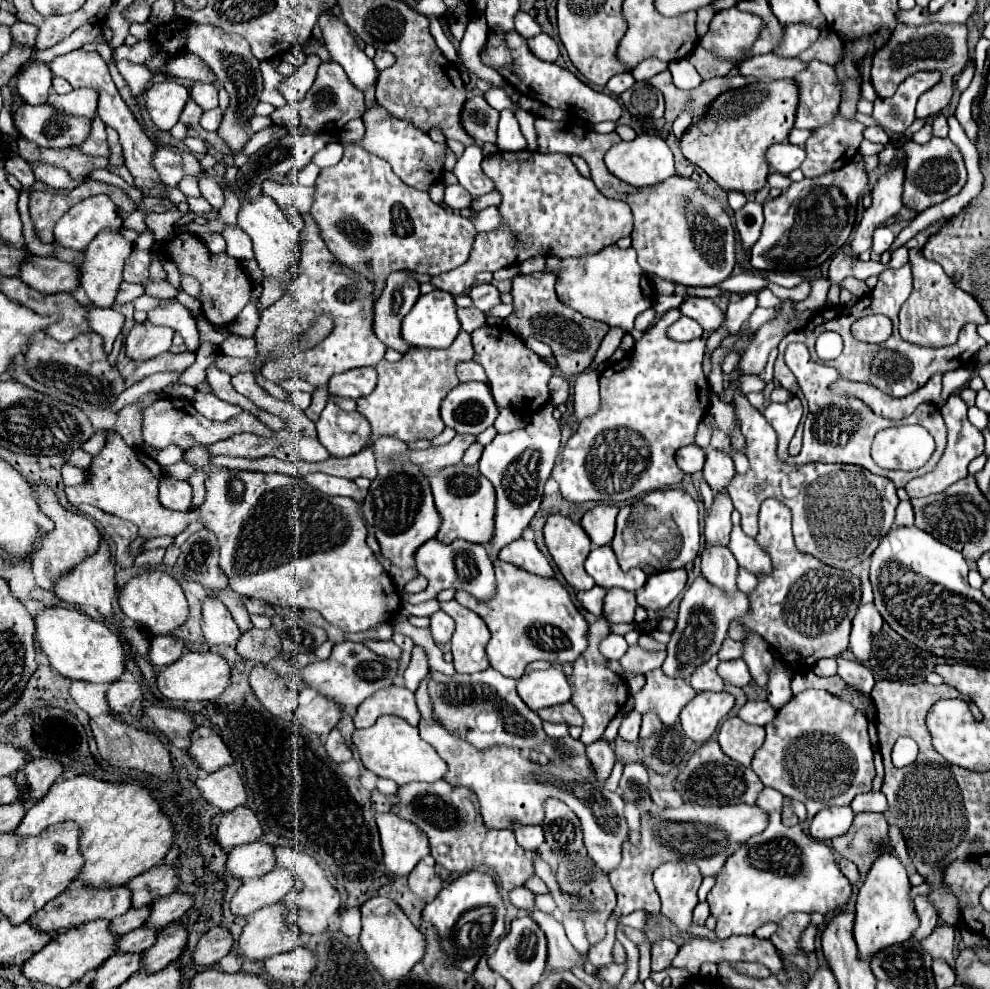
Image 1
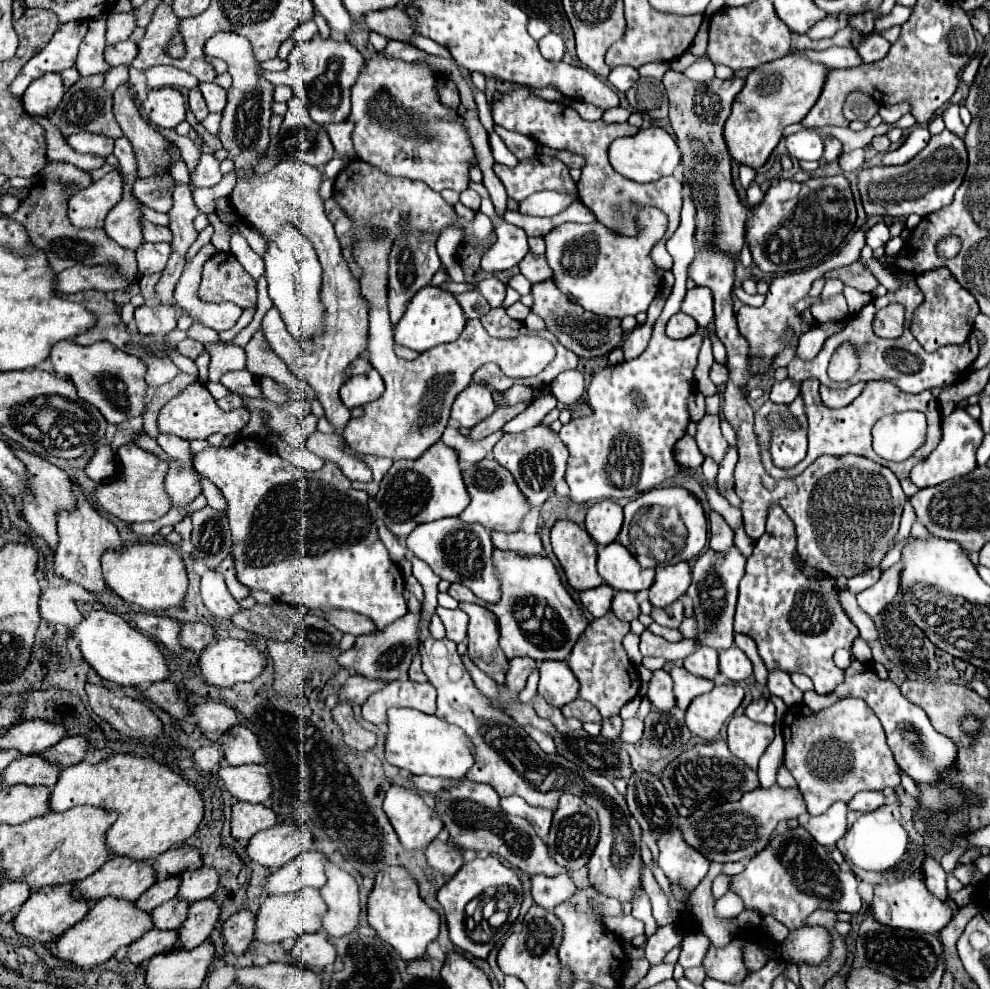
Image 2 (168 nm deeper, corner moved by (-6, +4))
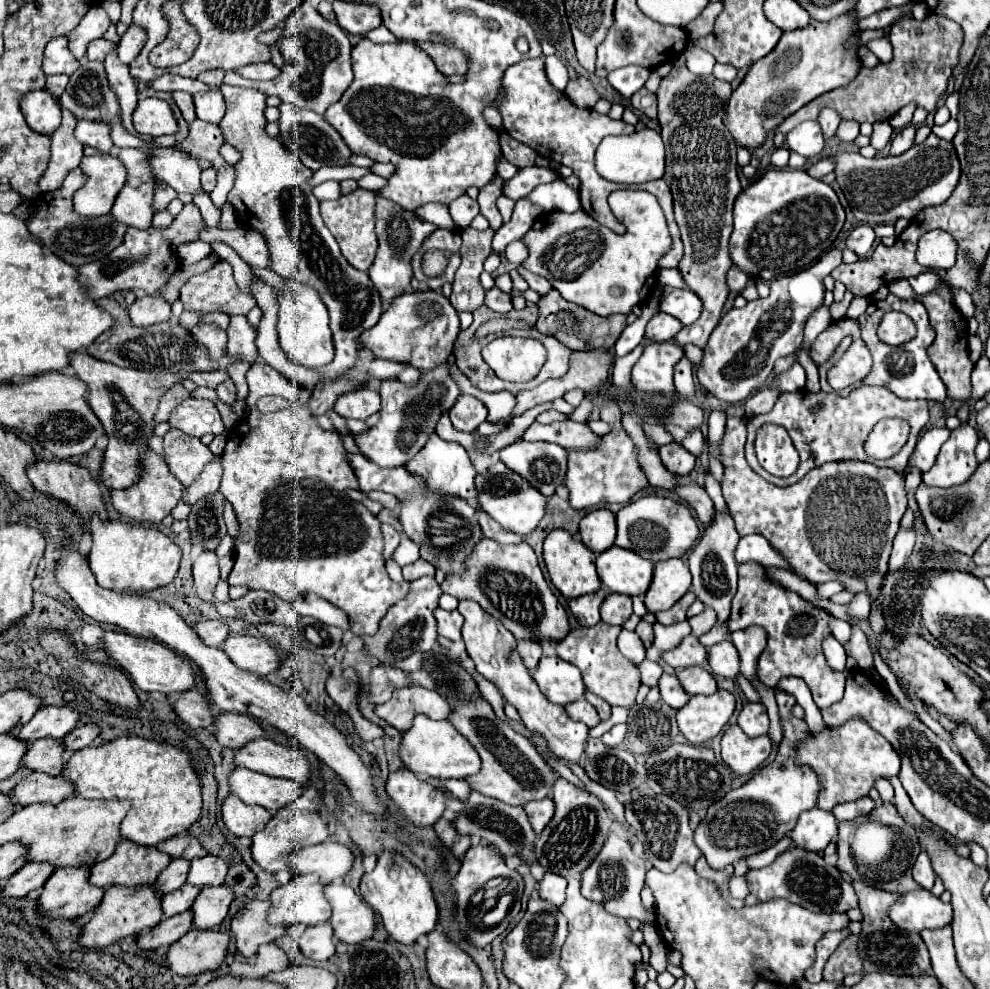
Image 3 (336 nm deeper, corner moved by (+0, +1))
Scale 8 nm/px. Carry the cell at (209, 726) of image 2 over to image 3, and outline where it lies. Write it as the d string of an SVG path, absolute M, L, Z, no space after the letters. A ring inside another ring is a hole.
M220 713L214 717L214 739L224 747L240 749L248 741L262 735L262 727L248 715Z

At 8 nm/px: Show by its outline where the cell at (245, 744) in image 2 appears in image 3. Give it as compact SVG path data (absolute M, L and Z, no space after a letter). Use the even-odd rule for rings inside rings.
M270 739L248 741L236 751L234 763L272 777L286 777L296 783L304 783L310 771L310 765L300 749L290 749Z

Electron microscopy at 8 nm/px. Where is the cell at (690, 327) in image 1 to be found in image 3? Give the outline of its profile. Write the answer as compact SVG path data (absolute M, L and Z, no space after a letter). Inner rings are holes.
M656 313L650 323L646 325L646 337L650 341L670 341L676 337L676 333L682 329L680 321L676 321L672 315L666 315L666 313Z

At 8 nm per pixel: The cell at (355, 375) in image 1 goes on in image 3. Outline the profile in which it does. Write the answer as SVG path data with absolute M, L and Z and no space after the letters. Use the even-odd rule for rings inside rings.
M360 385L360 389L352 389L338 397L334 411L342 417L350 419L366 419L380 411L380 393L374 385Z

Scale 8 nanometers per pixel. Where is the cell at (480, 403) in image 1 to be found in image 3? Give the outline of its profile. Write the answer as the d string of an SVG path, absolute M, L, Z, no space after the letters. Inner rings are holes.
M458 395L454 407L448 411L450 413L450 421L458 431L470 431L474 433L476 427L486 421L486 407L480 399L472 397L472 395Z

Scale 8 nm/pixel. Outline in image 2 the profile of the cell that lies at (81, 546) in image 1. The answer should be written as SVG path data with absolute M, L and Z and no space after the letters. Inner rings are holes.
M14 450L16 458L26 466L28 470L28 488L22 496L22 516L26 518L26 522L32 526L32 530L42 536L46 540L46 544L56 550L56 542L58 542L58 534L56 534L56 512L58 510L70 510L70 506L74 506L74 496L70 496L70 478L64 470L60 470L58 466L50 464L48 460L26 452L26 450Z

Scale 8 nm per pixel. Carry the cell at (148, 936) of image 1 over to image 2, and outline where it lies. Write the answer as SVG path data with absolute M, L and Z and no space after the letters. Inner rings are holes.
M172 898L168 902L164 902L162 906L152 910L152 920L154 920L154 928L160 930L172 930L172 928L180 928L188 916L188 902L180 900L180 898Z

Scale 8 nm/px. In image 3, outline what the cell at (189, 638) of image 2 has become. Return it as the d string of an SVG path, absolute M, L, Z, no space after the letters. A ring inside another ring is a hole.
M200 621L192 625L192 629L200 639L204 639L204 645L210 647L220 647L228 637L228 625L222 621Z

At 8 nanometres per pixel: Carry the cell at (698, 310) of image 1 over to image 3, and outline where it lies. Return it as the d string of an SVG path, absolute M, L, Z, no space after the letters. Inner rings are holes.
M672 289L664 295L660 311L676 317L682 325L692 325L702 313L702 301L690 289Z

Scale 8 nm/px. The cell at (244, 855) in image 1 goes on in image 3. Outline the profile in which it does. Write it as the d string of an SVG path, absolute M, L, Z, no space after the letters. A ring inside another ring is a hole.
M288 807L280 809L278 815L274 815L268 825L264 827L264 831L256 833L252 837L252 859L264 869L264 871L270 871L270 873L278 873L282 869L288 869L288 853L294 853L302 847L308 847L308 845L316 845L316 843L322 843L330 837L330 829L322 823L322 819L314 813L308 813L308 811L292 811Z

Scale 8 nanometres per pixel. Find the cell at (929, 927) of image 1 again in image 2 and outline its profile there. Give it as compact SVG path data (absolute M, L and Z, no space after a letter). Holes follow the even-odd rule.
M926 858L922 864L922 874L924 874L924 882L928 886L928 890L932 894L936 894L938 898L946 900L948 892L946 892L946 872L942 870L940 862L936 858Z

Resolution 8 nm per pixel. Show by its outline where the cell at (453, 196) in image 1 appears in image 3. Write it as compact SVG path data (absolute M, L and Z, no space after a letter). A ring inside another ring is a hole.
M460 195L460 197L454 199L448 207L450 207L450 215L452 215L454 223L456 223L460 229L468 227L468 225L472 223L472 219L480 213L478 201L476 201L476 199L470 199L468 195Z

